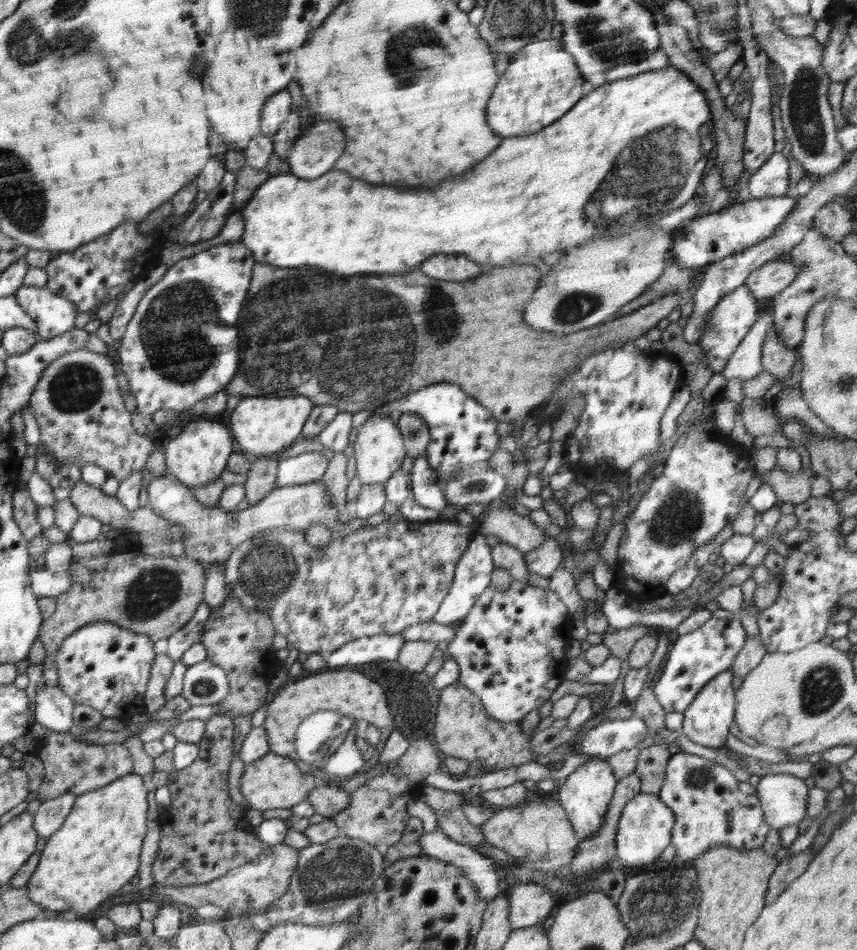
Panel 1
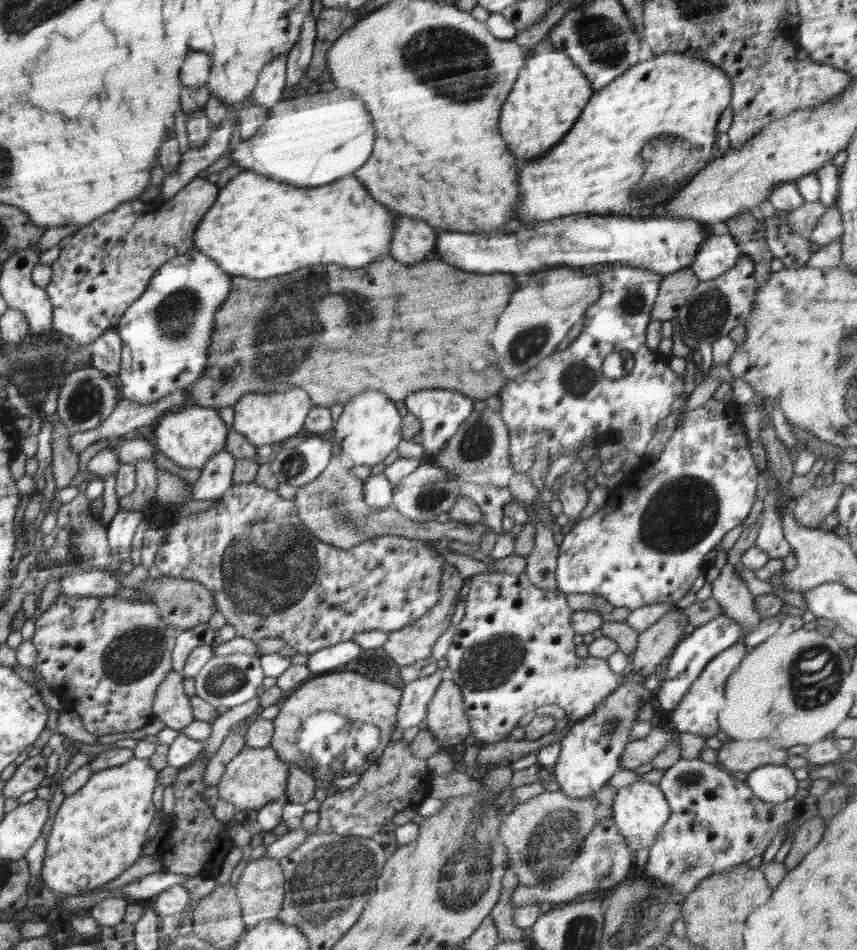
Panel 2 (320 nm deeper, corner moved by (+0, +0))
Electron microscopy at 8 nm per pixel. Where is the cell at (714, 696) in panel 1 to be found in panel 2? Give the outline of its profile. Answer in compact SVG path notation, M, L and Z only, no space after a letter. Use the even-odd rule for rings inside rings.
M735 642L730 648L717 654L692 683L685 697L680 700L679 706L668 717L676 724L678 732L691 732L706 738L714 736L719 730L717 716L725 705L725 684L728 677L738 668L748 649L744 643Z

